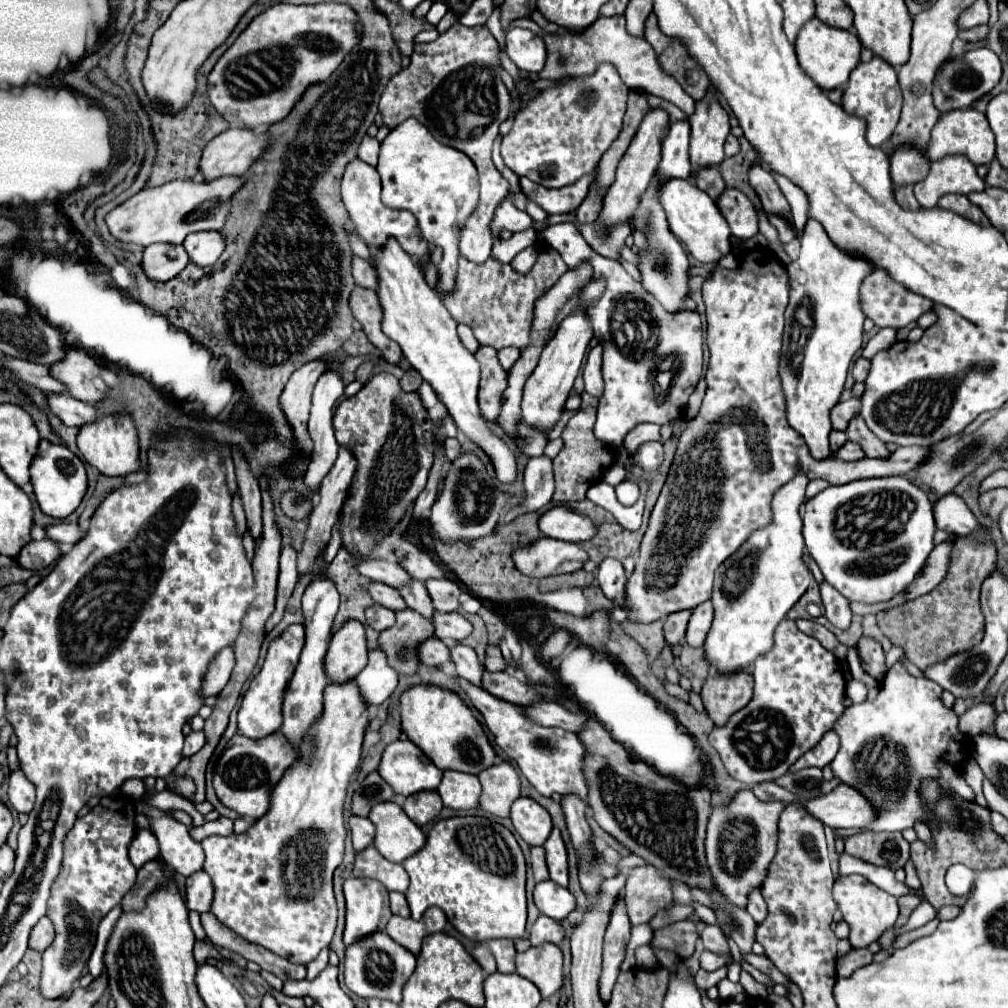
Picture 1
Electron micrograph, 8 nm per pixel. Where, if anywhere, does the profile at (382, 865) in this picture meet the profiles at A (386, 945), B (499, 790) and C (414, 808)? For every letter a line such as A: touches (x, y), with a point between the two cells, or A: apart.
A: apart
B: apart
C: apart

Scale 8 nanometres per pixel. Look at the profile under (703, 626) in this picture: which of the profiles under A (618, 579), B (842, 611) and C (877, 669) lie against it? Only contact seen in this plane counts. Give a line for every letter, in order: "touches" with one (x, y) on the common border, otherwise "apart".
A: apart
B: apart
C: apart

